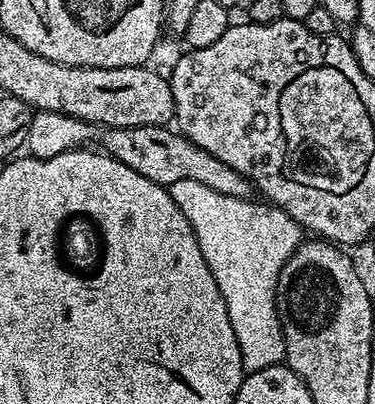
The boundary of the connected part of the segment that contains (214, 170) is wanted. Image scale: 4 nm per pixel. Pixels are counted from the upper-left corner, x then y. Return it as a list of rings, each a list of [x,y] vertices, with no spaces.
[[[38,110],[33,116],[31,141],[27,150],[32,157],[50,158],[68,150],[88,147],[96,138],[101,141],[100,149],[104,153],[118,158],[120,162],[127,164],[127,168],[135,168],[139,176],[147,176],[147,180],[160,186],[168,188],[175,184],[175,180],[199,180],[199,184],[207,184],[207,188],[215,188],[215,192],[223,192],[225,196],[247,199],[254,197],[255,187],[248,178],[235,172],[235,168],[223,164],[223,160],[215,160],[211,152],[203,152],[203,148],[199,148],[190,138],[168,125],[99,129],[96,123],[84,122],[75,116]]]

